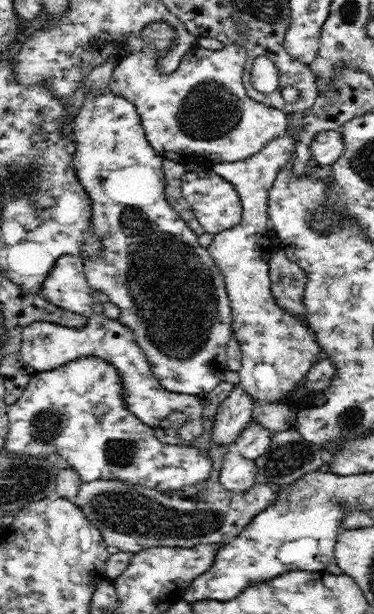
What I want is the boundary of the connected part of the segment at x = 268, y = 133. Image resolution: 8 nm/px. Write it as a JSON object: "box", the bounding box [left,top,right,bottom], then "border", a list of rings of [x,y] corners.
{"box":[108,21,288,166],"border":[[[153,21],[143,27],[143,47],[116,64],[108,84],[118,97],[128,99],[135,105],[146,139],[158,155],[184,165],[190,161],[204,166],[213,160],[235,162],[259,154],[273,139],[284,135],[288,127],[288,115],[247,96],[243,77],[248,53],[241,44],[231,43],[217,51],[195,45],[182,57],[179,67],[173,73],[163,74],[157,66],[160,60],[160,57],[157,59],[157,35],[163,35],[163,31],[157,33],[157,29],[163,27],[165,25],[157,25]]]}

